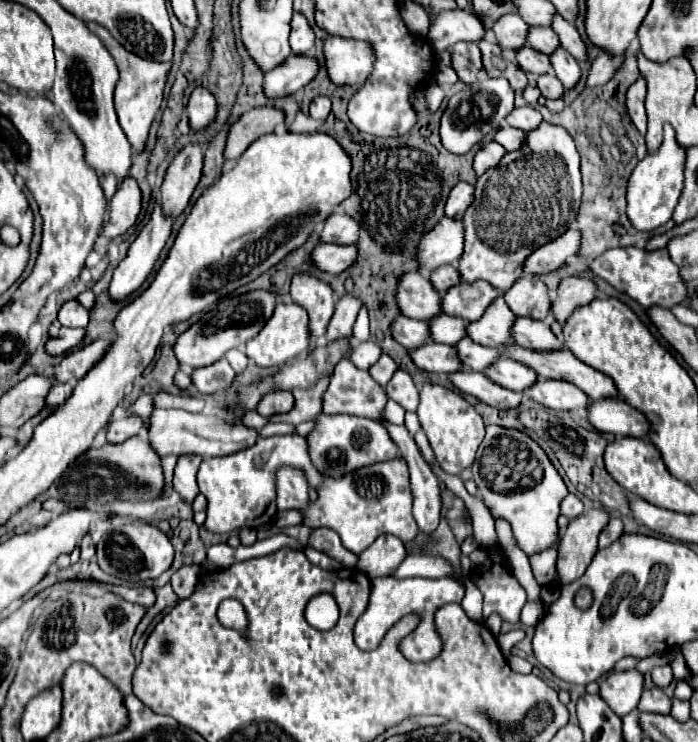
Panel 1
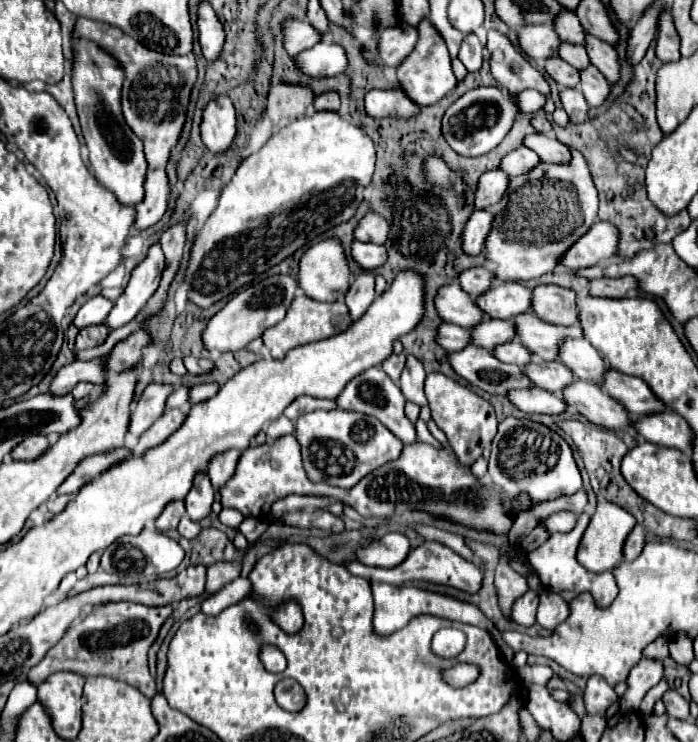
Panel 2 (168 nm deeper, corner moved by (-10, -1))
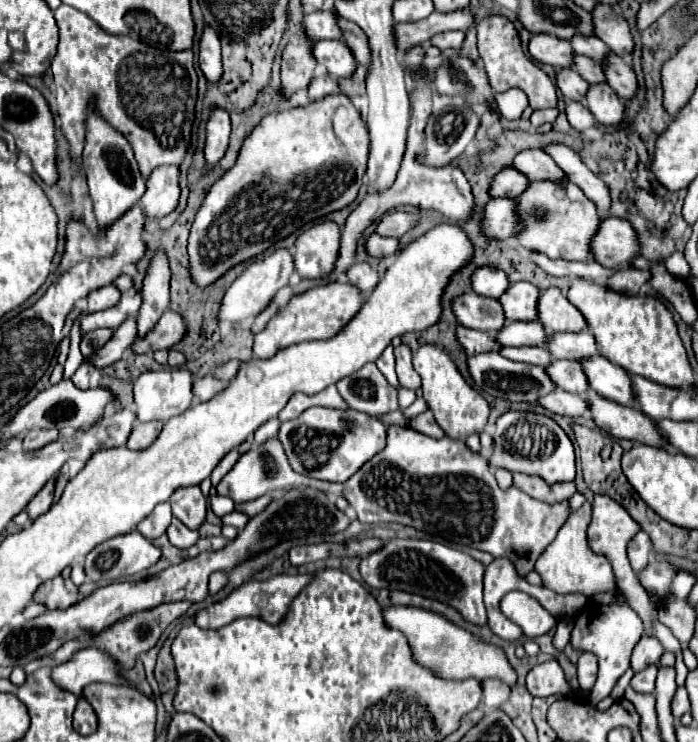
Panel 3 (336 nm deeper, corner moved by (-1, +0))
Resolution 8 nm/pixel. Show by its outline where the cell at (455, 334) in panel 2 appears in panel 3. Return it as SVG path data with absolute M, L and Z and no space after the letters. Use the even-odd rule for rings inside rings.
M458 327L458 341L464 345L468 355L502 349L502 345L498 345L498 341L494 341L494 337L490 333L474 331L474 329L468 329L468 327Z

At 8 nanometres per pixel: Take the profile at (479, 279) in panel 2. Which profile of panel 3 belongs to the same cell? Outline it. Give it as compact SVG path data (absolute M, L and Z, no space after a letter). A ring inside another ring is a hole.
M480 267L474 271L472 277L472 289L484 297L500 299L502 293L510 287L508 275L502 269L496 267Z

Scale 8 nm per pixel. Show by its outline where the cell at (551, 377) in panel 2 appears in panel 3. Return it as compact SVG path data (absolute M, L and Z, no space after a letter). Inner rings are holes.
M552 361L552 365L546 369L552 381L570 393L584 395L588 391L586 375L582 375L582 365L578 361Z

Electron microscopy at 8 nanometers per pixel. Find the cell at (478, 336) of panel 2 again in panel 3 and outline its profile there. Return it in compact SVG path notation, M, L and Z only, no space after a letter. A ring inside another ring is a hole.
M512 321L504 325L504 329L498 333L498 341L502 345L522 347L522 345L534 345L534 347L546 347L546 337L550 333L544 329L540 321Z

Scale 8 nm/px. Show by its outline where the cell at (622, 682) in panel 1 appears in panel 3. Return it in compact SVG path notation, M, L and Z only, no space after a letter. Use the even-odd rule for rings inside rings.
M642 635L642 639L636 643L632 653L632 669L640 671L650 663L656 663L664 653L662 643L652 635Z

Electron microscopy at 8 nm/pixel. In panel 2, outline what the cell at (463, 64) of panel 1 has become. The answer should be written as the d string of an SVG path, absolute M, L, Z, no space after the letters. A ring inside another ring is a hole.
M467 34L467 38L461 44L461 50L459 50L459 60L465 64L465 68L469 72L479 72L483 58L485 58L485 46L481 44L481 40L475 34Z

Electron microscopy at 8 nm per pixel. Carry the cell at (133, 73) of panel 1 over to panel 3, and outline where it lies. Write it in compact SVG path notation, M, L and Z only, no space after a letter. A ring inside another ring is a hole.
M60 5L54 11L58 29L60 29L60 43L58 51L52 59L52 73L56 83L56 103L58 103L58 117L60 129L70 145L70 157L80 167L82 165L82 149L84 149L84 135L86 135L86 119L90 111L96 111L104 117L116 131L120 131L134 149L140 173L148 177L152 169L160 165L180 165L188 153L192 125L194 125L194 105L198 97L198 77L194 71L194 53L188 51L160 51L152 49L140 41L134 41L126 35L110 35L100 25L96 25L88 15L82 11Z

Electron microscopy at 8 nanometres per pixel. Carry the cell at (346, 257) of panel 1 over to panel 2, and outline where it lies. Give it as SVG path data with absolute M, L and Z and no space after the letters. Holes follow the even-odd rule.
M353 242L351 244L351 258L359 264L359 268L363 270L373 270L381 264L385 264L387 260L387 252L385 246L377 246L371 242Z

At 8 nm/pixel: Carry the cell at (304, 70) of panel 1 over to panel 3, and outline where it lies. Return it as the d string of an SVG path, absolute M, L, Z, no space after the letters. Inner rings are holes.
M320 41L314 45L314 55L332 77L349 77L356 71L354 55L344 41Z

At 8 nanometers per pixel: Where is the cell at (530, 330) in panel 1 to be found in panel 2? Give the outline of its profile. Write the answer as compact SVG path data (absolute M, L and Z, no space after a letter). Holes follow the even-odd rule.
M567 338L559 346L559 362L563 362L577 378L599 382L605 372L605 362L601 354L585 338Z

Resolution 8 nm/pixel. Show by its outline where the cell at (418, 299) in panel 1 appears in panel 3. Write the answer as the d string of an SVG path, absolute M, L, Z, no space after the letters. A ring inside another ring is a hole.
M478 293L460 295L454 301L454 315L460 321L460 325L478 331L490 331L492 335L496 335L498 329L502 329L504 325L500 301L482 297Z

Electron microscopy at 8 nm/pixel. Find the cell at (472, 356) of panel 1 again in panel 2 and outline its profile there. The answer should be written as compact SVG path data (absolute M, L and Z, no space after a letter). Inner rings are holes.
M517 340L505 342L503 346L495 346L493 354L495 354L495 358L499 358L499 362L517 364L517 366L521 366L521 368L529 362L529 350L523 348Z

